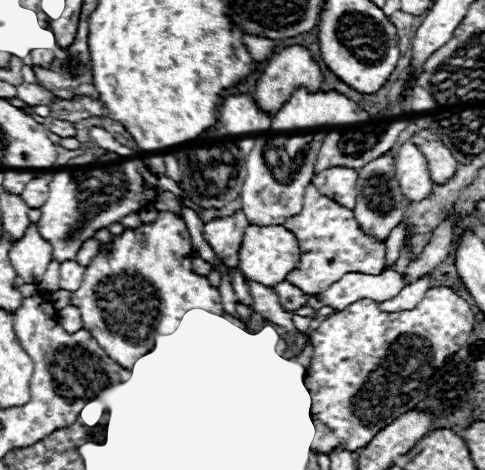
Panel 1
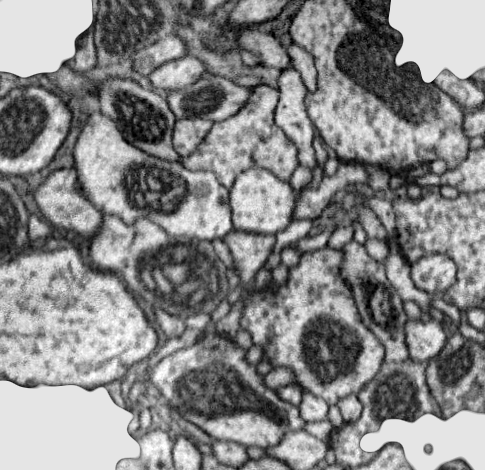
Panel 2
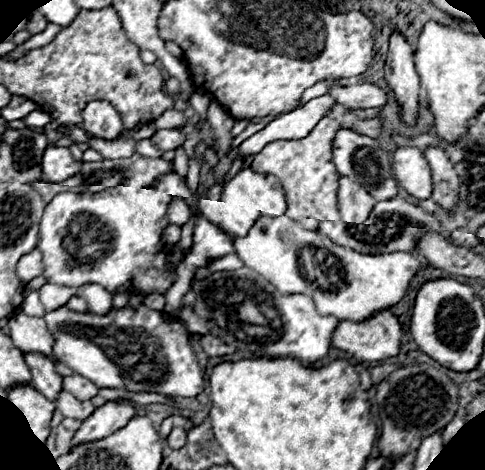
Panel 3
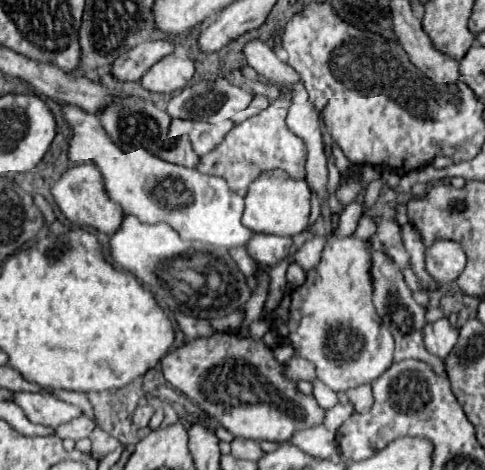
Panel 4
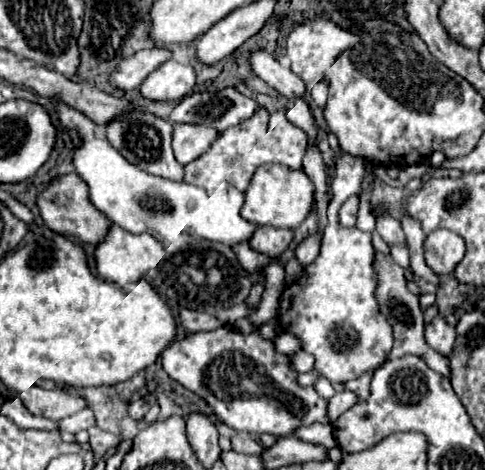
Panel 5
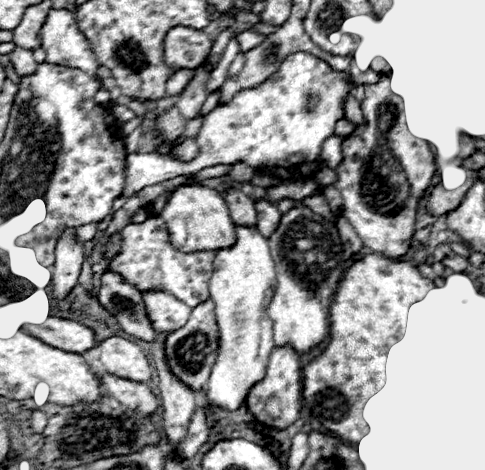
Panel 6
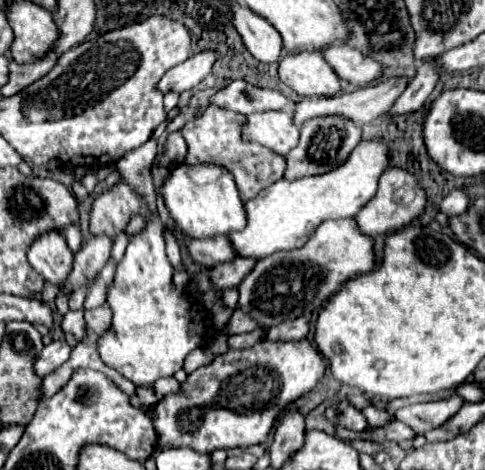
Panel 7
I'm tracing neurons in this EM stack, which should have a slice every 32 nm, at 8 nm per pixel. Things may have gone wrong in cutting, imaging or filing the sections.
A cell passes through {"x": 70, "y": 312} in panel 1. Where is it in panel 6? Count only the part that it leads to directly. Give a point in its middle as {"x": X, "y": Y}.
{"x": 262, "y": 61}

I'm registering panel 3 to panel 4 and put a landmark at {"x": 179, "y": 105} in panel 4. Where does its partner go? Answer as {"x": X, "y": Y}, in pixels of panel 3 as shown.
{"x": 381, "y": 184}

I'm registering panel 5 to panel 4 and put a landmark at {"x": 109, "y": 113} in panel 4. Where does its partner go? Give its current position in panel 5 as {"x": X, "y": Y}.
{"x": 111, "y": 119}

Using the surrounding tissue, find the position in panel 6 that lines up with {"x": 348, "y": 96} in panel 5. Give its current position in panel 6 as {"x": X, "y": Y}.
{"x": 72, "y": 207}

